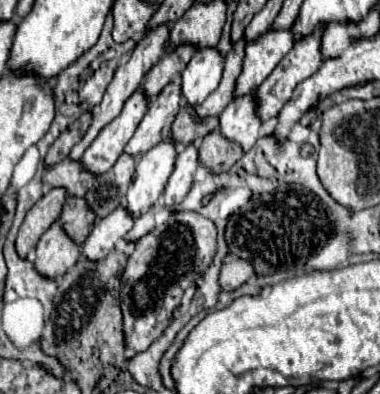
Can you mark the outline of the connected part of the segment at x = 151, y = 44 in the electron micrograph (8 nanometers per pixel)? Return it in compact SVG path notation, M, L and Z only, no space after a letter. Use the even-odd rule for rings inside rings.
M158 26L158 28L150 30L150 32L146 32L146 36L144 36L144 38L136 44L136 48L132 50L128 62L124 62L122 66L118 66L118 70L116 70L112 82L110 82L108 88L106 88L106 94L104 94L102 104L94 110L94 116L92 116L92 124L90 124L90 128L86 130L86 134L82 136L82 140L70 150L70 154L68 154L70 160L80 160L82 154L84 154L84 150L86 150L86 148L94 142L94 138L98 136L98 132L100 132L106 124L110 124L110 122L120 114L124 102L126 102L126 100L128 100L128 98L140 88L140 84L142 84L146 72L148 72L154 64L158 64L158 62L162 60L162 56L164 56L164 48L166 48L166 40L168 40L168 26Z

